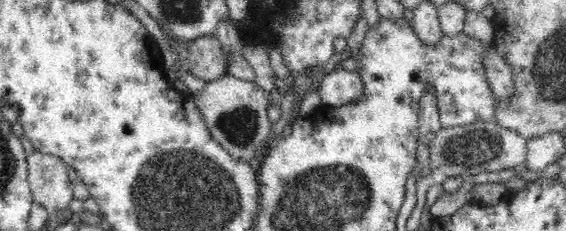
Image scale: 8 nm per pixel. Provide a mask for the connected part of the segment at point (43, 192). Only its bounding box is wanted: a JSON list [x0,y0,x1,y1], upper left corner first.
[27,150,75,215]

